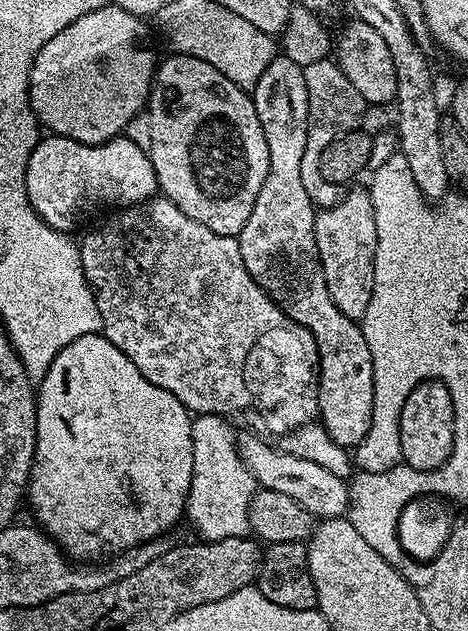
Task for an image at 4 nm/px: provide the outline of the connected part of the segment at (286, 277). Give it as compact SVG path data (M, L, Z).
M284 54L275 55L252 89L256 118L260 118L260 126L268 142L270 169L264 178L264 186L260 186L260 194L256 194L256 206L236 239L244 258L244 266L248 266L248 274L252 274L254 281L266 291L272 302L276 302L276 306L280 306L280 310L284 310L284 314L288 314L288 318L300 322L300 326L307 328L312 338L316 338L320 423L338 445L350 450L365 439L372 426L372 353L368 351L368 342L364 342L361 323L348 318L348 314L342 313L340 306L332 302L332 294L328 294L328 282L324 282L324 266L316 250L316 205L308 198L308 190L304 190L304 181L300 178L300 158L304 158L304 146L308 142L308 86L304 86L302 69L302 66Z

